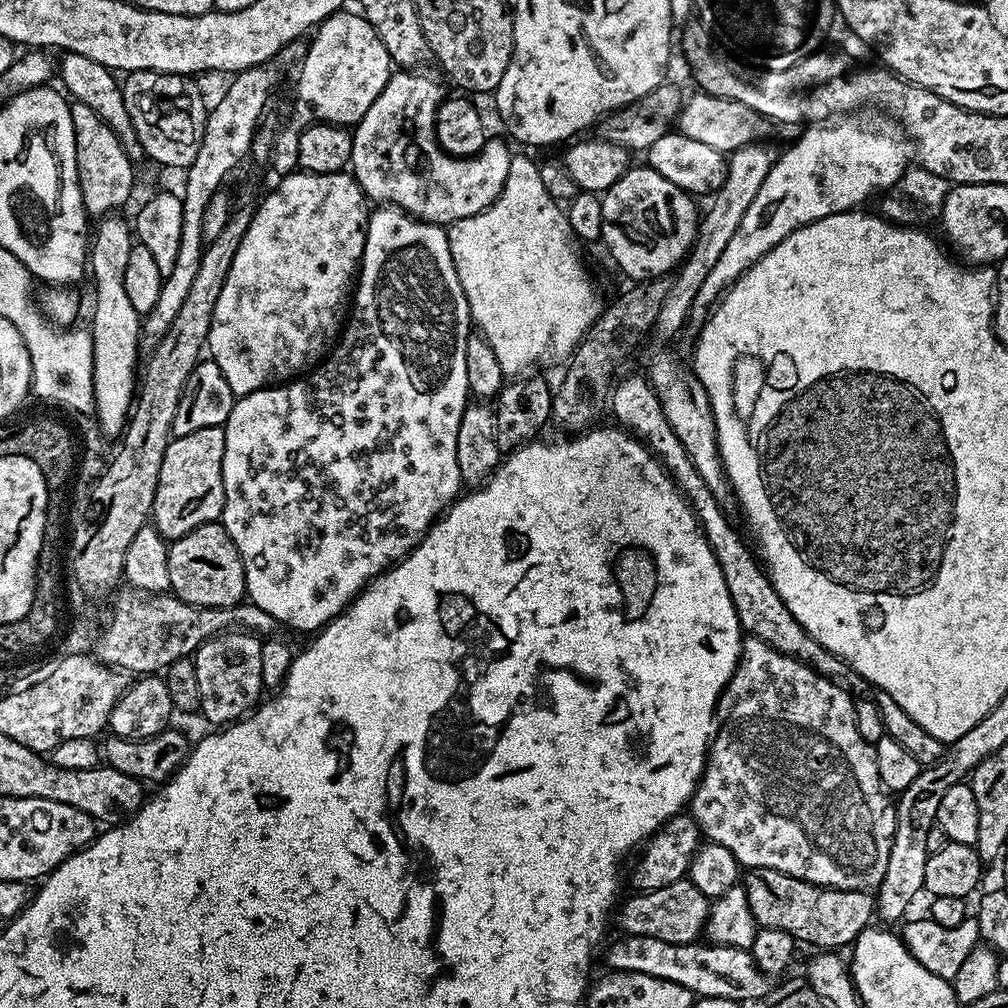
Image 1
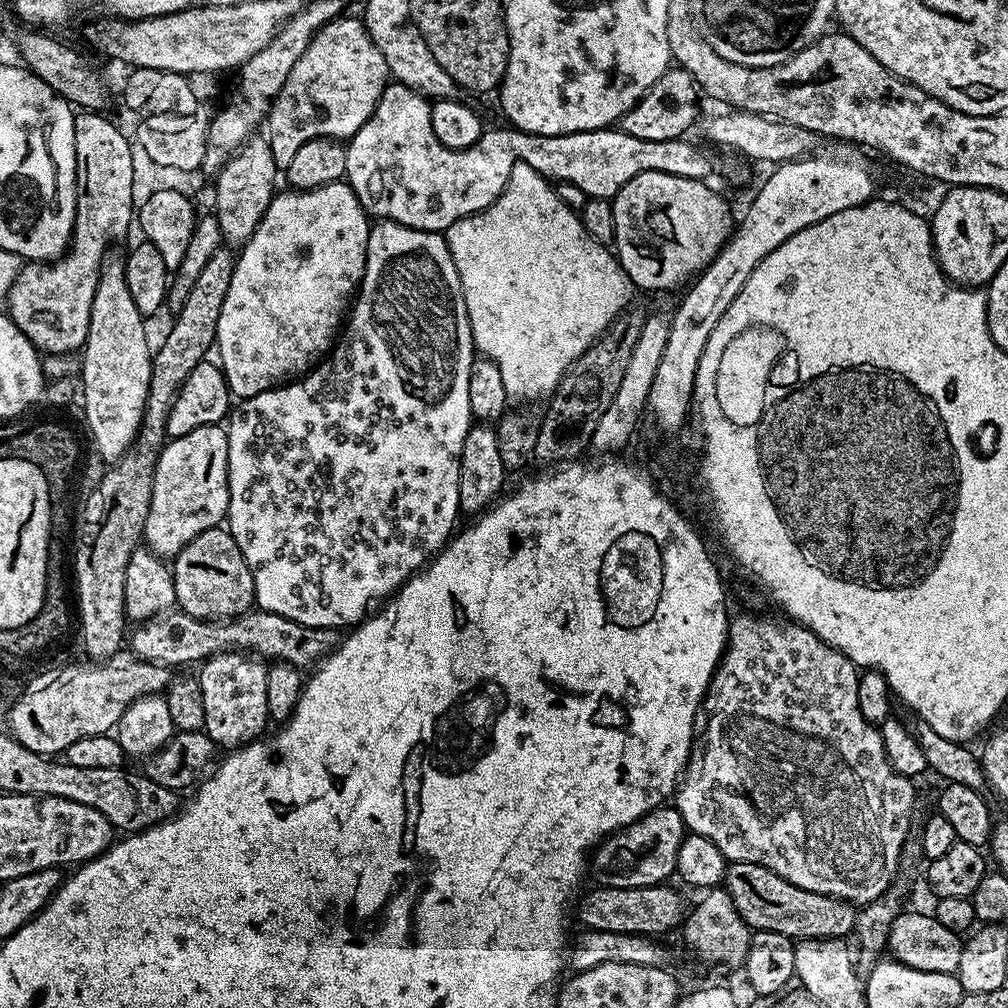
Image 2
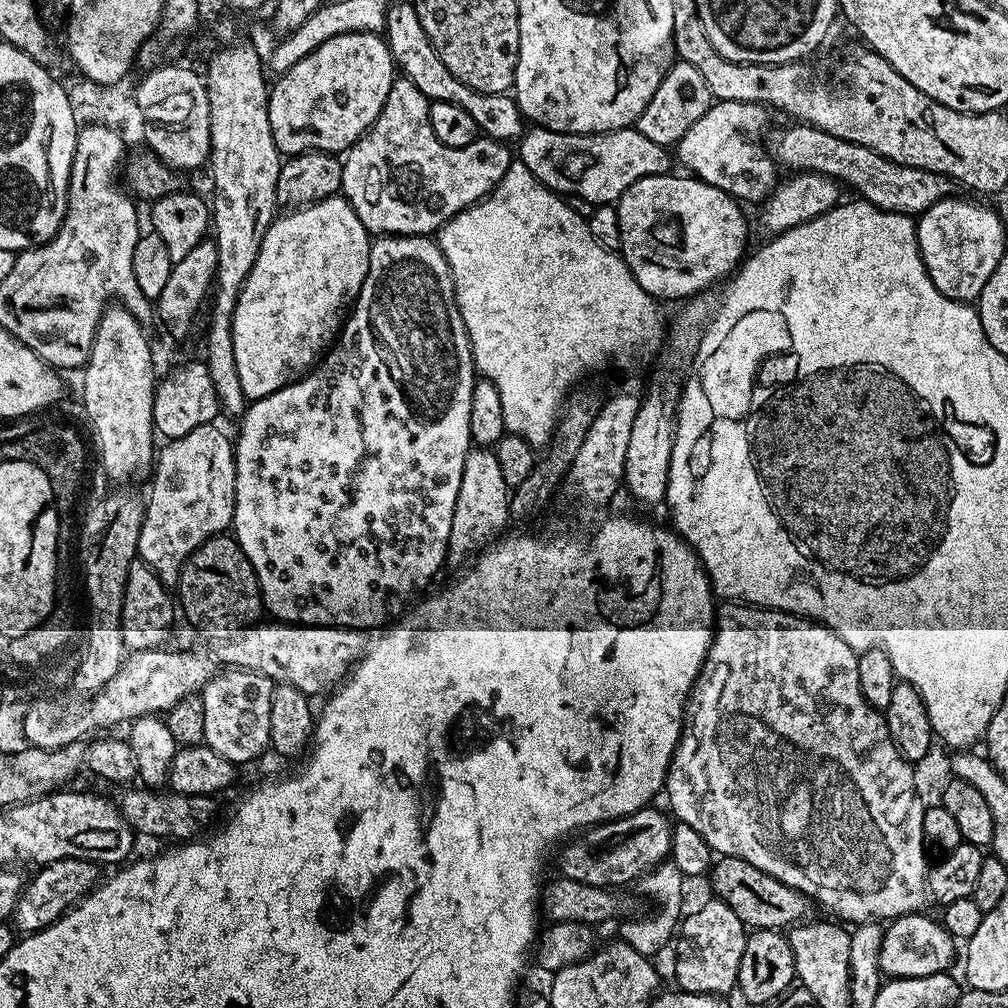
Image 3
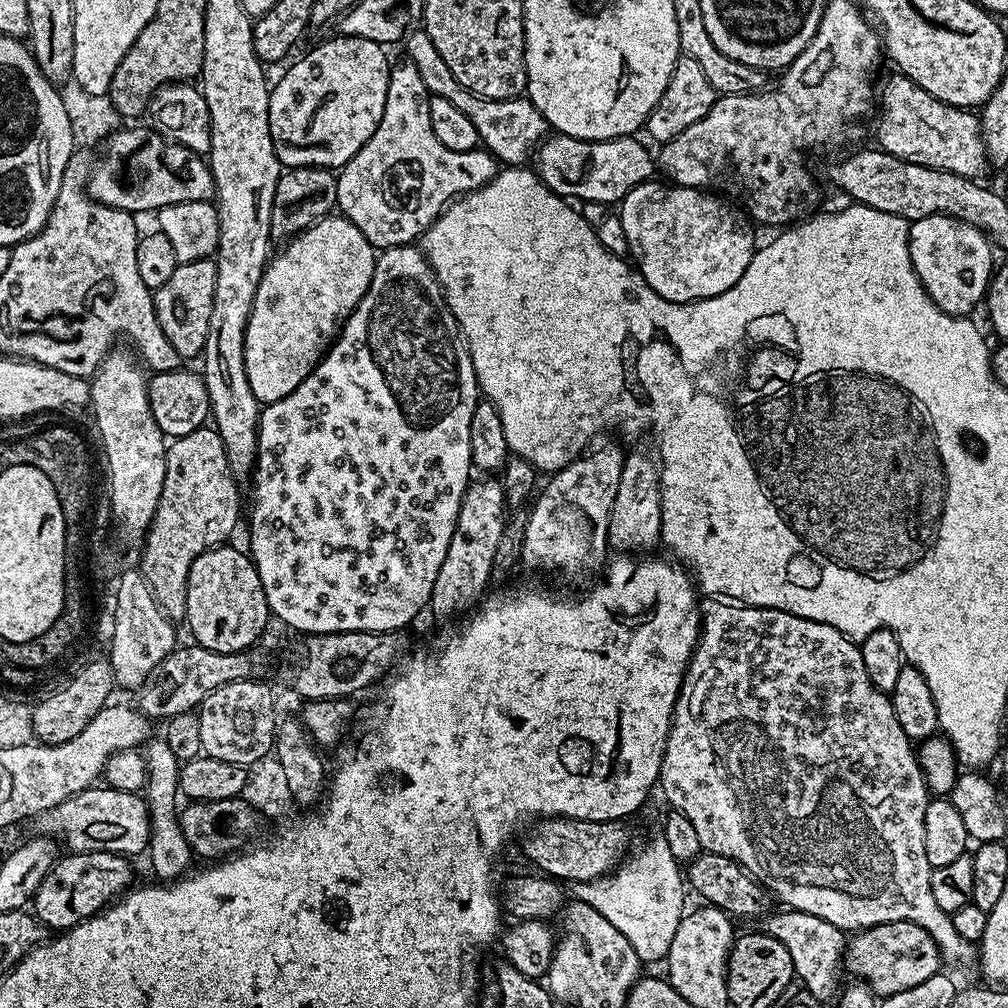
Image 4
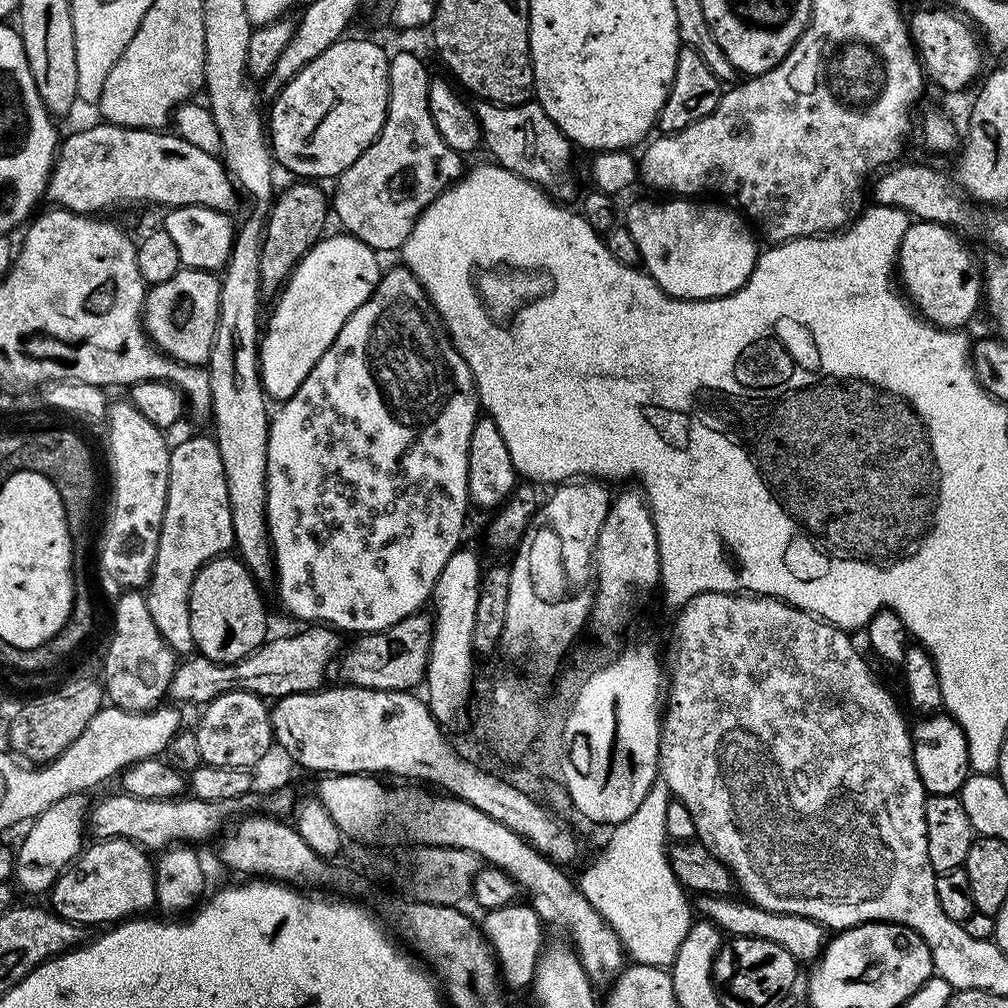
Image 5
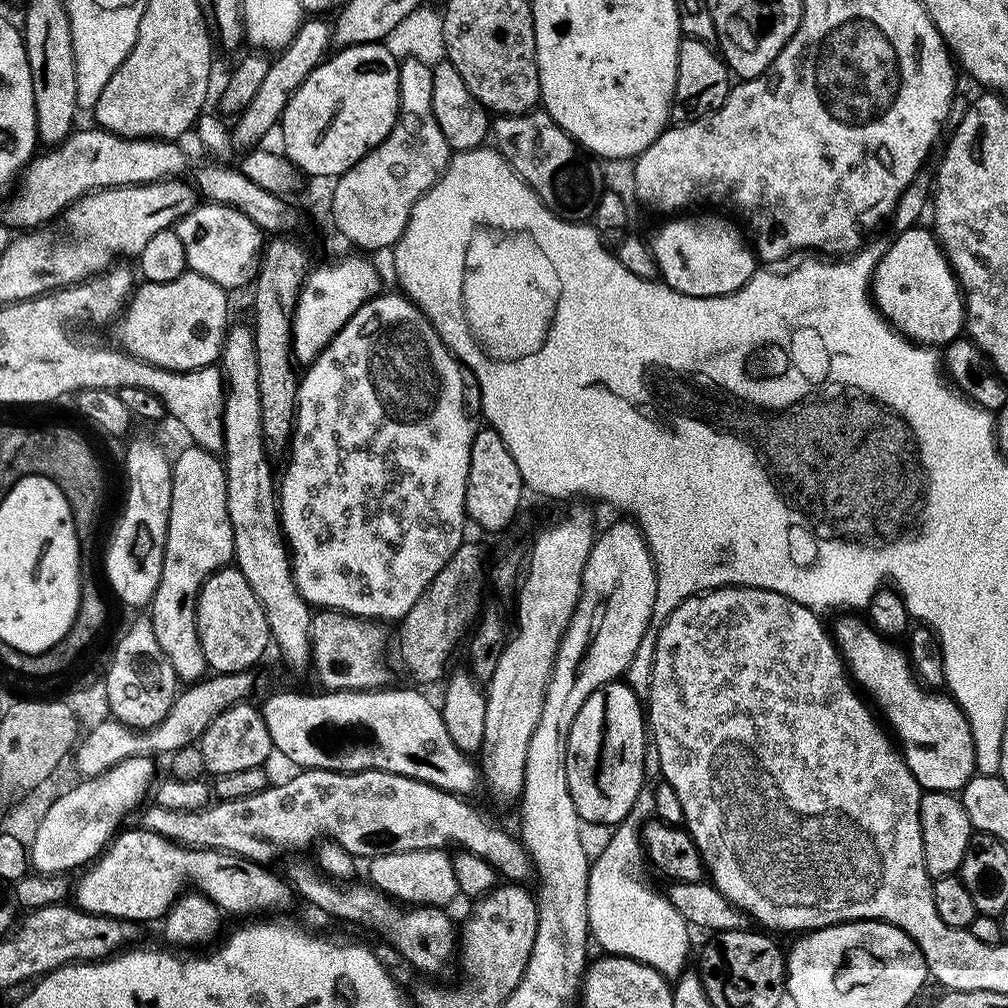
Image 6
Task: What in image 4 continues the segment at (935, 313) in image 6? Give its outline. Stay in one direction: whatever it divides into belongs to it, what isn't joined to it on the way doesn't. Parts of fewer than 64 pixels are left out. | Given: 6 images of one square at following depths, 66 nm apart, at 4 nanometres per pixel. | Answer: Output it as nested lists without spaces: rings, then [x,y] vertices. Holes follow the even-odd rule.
[[[953,216],[918,218],[911,221],[908,226],[908,249],[910,250],[910,262],[922,286],[928,291],[931,300],[946,314],[967,317],[972,314],[968,312],[975,310],[976,303],[979,300],[981,303],[985,299],[994,271],[994,263],[992,264],[994,245],[980,228],[975,228],[973,224],[967,224]]]

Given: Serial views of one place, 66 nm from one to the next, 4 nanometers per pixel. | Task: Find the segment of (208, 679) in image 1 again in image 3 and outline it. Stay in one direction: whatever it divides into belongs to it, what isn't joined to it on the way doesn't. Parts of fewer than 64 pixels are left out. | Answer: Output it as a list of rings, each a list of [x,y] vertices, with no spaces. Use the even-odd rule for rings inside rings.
[[[220,670],[200,693],[203,707],[203,729],[205,731],[203,743],[210,750],[222,754],[230,763],[237,766],[248,764],[256,760],[264,751],[269,751],[270,738],[270,698],[274,681],[257,672],[247,670]]]

